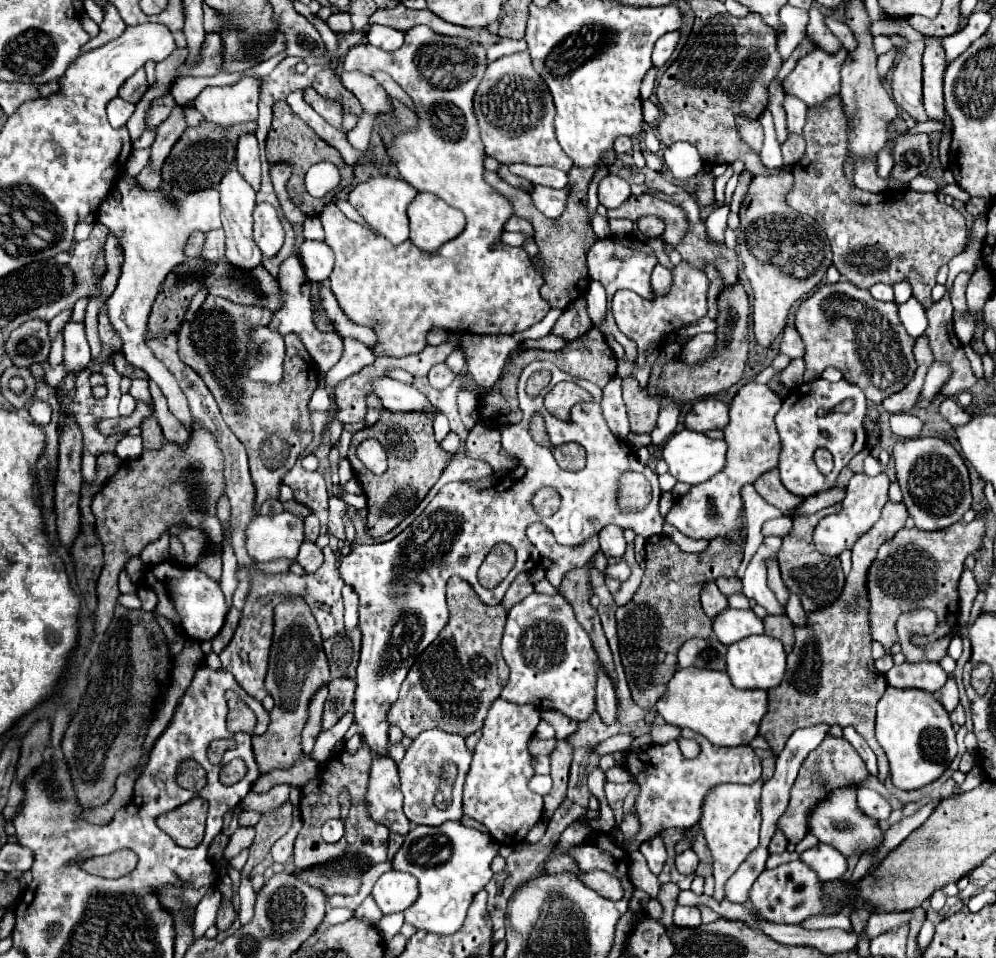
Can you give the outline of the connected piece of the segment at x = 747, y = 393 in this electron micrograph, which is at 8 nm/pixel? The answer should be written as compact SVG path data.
M748 382L734 396L730 406L730 424L724 428L724 438L728 442L728 464L712 480L692 486L684 496L680 496L666 516L666 522L674 524L682 534L698 540L726 538L730 544L742 544L742 488L754 484L764 472L778 466L780 456L780 436L774 426L774 416L780 410L782 400L766 386L758 382Z

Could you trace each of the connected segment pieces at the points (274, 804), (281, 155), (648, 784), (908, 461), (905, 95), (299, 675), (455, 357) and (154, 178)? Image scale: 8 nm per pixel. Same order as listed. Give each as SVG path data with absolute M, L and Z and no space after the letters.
M280 784L274 786L270 792L266 794L258 794L258 792L250 792L244 800L242 800L242 808L246 810L256 810L258 814L266 814L268 810L276 810L278 806L286 804L288 800L288 784Z
M276 102L274 104L274 120L272 120L272 128L266 140L266 160L270 164L278 164L278 162L286 162L292 166L292 176L288 180L288 194L294 200L294 204L300 210L306 210L306 188L304 188L304 174L306 174L306 166L312 166L316 162L328 160L334 162L342 174L342 182L338 186L338 190L344 190L346 186L350 186L354 182L354 170L352 166L348 166L346 170L346 162L342 160L340 152L336 148L330 148L326 142L322 142L320 136L316 136L310 128L306 128L306 124L302 120L298 120L298 116L294 116L294 112L290 112L290 106L286 102Z
M684 728L680 736L694 738L700 744L700 754L696 758L684 758L678 748L678 740L670 740L666 744L650 744L646 750L640 752L630 750L624 758L622 768L626 768L630 778L640 786L634 804L636 816L640 820L640 832L634 838L622 842L622 848L626 848L628 852L638 850L640 844L652 840L654 836L660 836L660 832L668 828L692 828L694 824L698 824L702 816L702 804L710 788L726 782L754 784L762 776L760 758L750 746L714 746L702 734L688 728Z
M912 438L894 444L898 484L904 494L908 514L920 530L944 530L970 510L970 478L962 456L942 438Z
M904 42L902 56L896 62L894 74L892 74L892 80L890 80L894 102L904 112L908 112L916 122L926 122L928 120L928 116L924 112L924 104L922 104L922 52L924 52L924 42Z
M302 598L284 600L276 606L274 644L266 676L266 690L276 704L270 712L268 730L262 736L252 738L252 752L260 774L266 774L274 768L288 770L304 754L300 748L300 732L308 720L308 704L312 694L326 682L330 682L328 660L324 656L318 624L310 614L308 604Z
M456 348L456 350L448 356L448 360L446 360L446 364L448 364L456 374L460 374L460 368L464 366L464 362L466 362L464 350L460 350L460 348Z
M144 168L140 174L138 174L138 180L148 186L148 188L156 188L158 184L162 184L162 178L160 178L160 172L154 172L152 168Z

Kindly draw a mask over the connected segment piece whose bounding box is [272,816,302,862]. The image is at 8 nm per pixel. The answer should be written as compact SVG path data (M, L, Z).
M294 816L292 820L292 826L290 830L272 846L272 856L274 856L274 862L286 862L290 856L292 856L292 848L294 848L294 840L298 836L302 828L302 818L300 816Z

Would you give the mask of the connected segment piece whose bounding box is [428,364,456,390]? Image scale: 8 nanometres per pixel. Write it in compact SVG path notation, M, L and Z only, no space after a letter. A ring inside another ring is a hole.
M436 364L436 366L430 370L428 378L430 378L430 384L432 384L434 388L442 390L442 388L446 388L446 386L456 378L456 374L452 374L450 368L448 368L448 374L442 374L442 372L440 372L440 364Z

